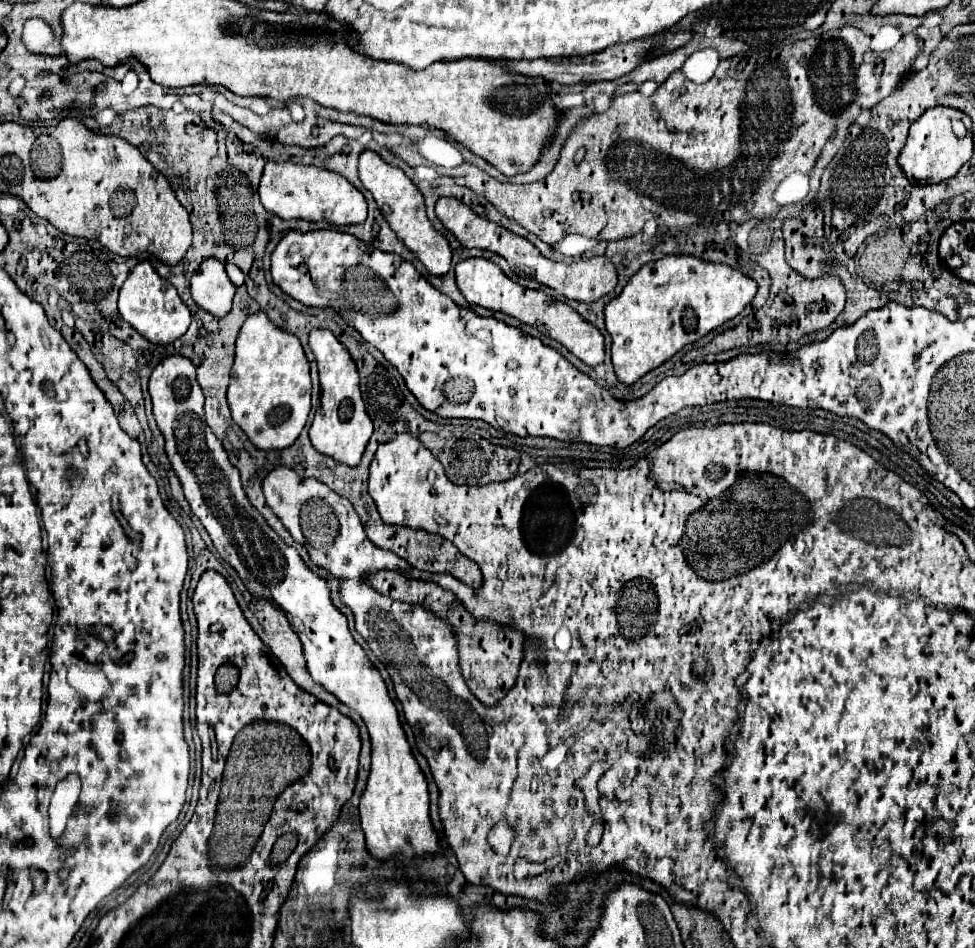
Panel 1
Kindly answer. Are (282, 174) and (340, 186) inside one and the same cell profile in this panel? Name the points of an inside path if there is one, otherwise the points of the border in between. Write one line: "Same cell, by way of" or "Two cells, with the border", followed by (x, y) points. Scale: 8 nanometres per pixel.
Same cell, by way of (314, 184)

